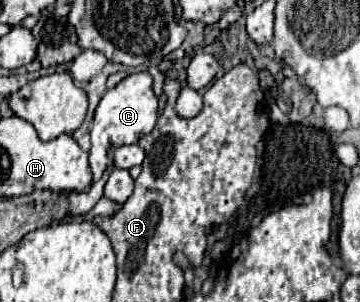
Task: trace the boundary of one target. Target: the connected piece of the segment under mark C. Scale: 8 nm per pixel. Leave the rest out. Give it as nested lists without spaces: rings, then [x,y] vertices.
[[[131,73],[117,87],[109,89],[99,101],[91,127],[91,149],[89,149],[89,165],[95,181],[99,181],[107,169],[113,169],[113,161],[111,161],[113,149],[125,143],[137,143],[143,135],[153,131],[159,107],[151,85],[153,79],[149,73]]]

